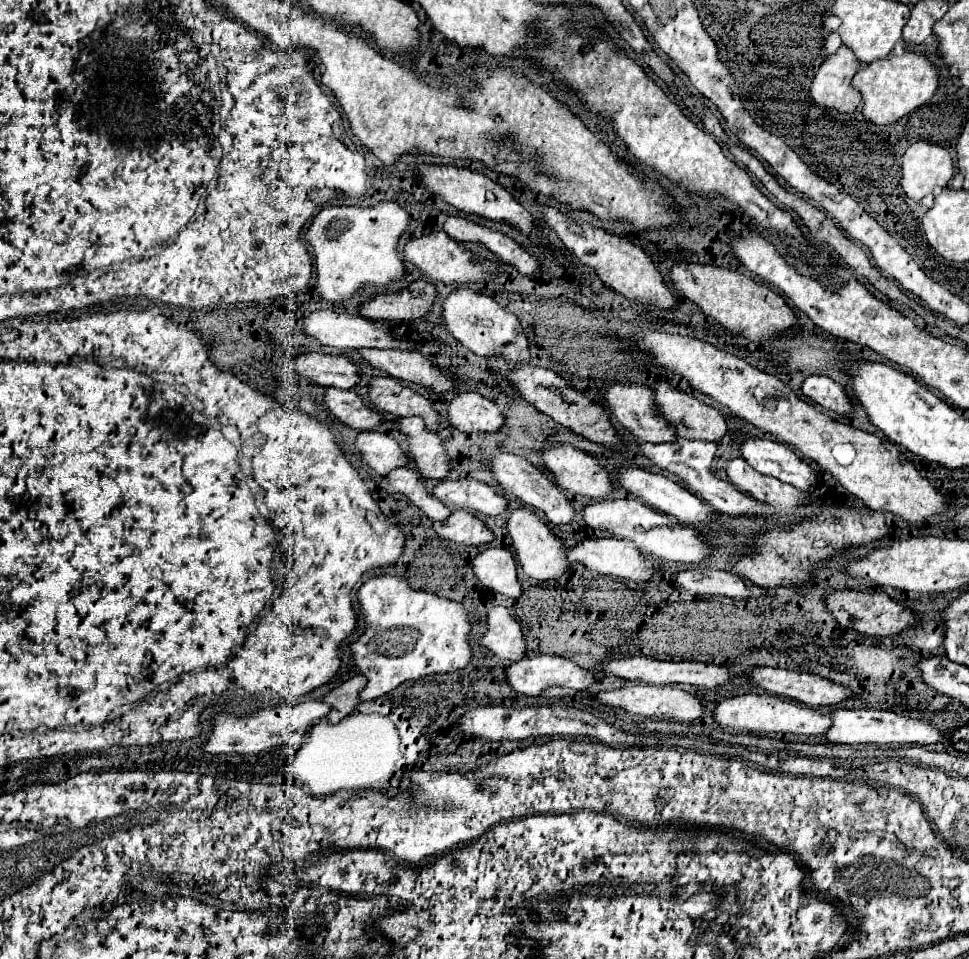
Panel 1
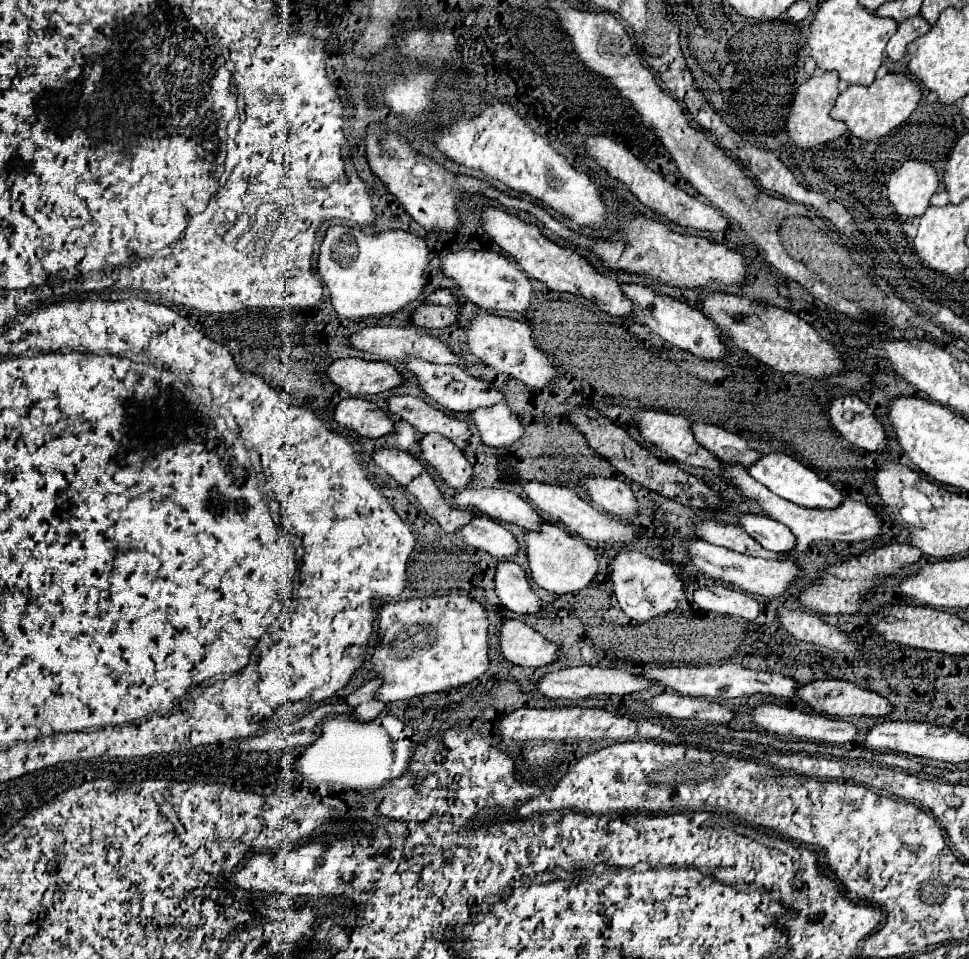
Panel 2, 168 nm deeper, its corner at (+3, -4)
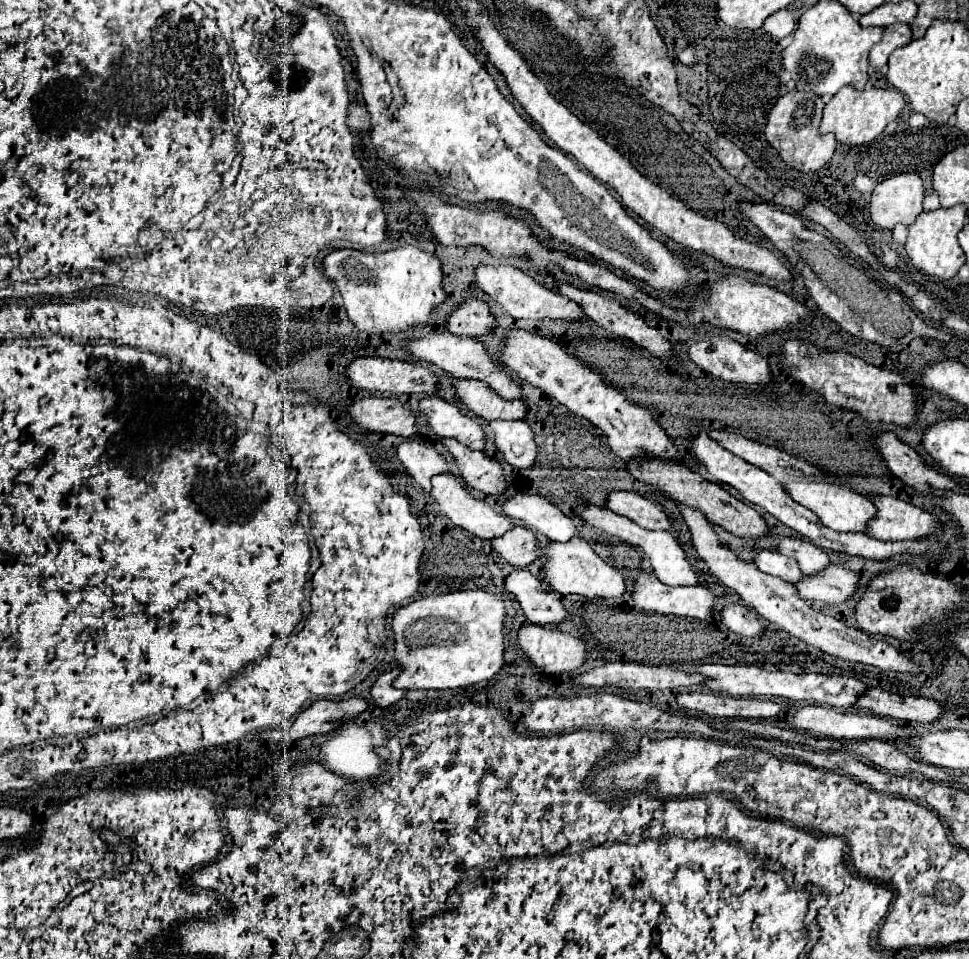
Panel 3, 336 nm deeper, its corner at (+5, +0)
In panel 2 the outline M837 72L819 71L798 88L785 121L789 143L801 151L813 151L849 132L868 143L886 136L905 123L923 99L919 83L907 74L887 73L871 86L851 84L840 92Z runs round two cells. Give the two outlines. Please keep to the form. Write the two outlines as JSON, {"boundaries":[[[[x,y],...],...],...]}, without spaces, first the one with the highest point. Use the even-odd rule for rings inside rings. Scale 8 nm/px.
{"boundaries":[[[[819,71],[798,88],[785,121],[785,135],[793,147],[801,151],[813,151],[848,132],[845,124],[831,118],[833,104],[841,94],[838,84],[837,72]]],[[[887,73],[883,78],[875,79],[871,86],[851,84],[836,98],[831,110],[831,118],[845,124],[851,136],[868,141],[886,136],[905,123],[916,111],[923,99],[919,83],[907,74]]]]}

